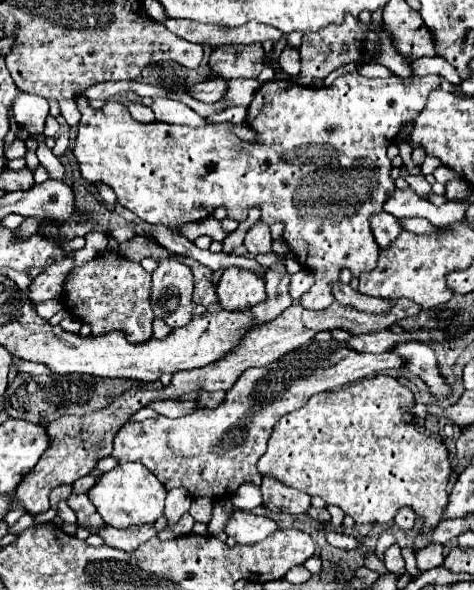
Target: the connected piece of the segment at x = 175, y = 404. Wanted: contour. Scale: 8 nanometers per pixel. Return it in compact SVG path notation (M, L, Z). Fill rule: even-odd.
M152 401L150 403L152 409L156 409L158 413L162 413L164 417L184 417L192 411L198 409L196 401Z

